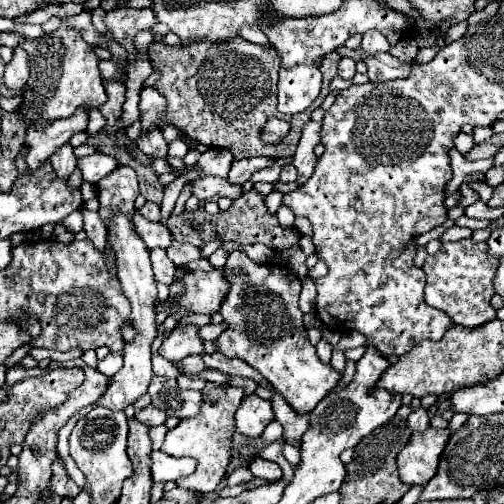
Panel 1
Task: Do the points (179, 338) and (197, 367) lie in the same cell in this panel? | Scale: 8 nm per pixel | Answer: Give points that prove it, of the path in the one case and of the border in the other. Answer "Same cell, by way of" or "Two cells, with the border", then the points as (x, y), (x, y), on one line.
Two cells, with the border (174, 363), (177, 363), (178, 361), (181, 361), (182, 359), (189, 357), (190, 355), (202, 354)

